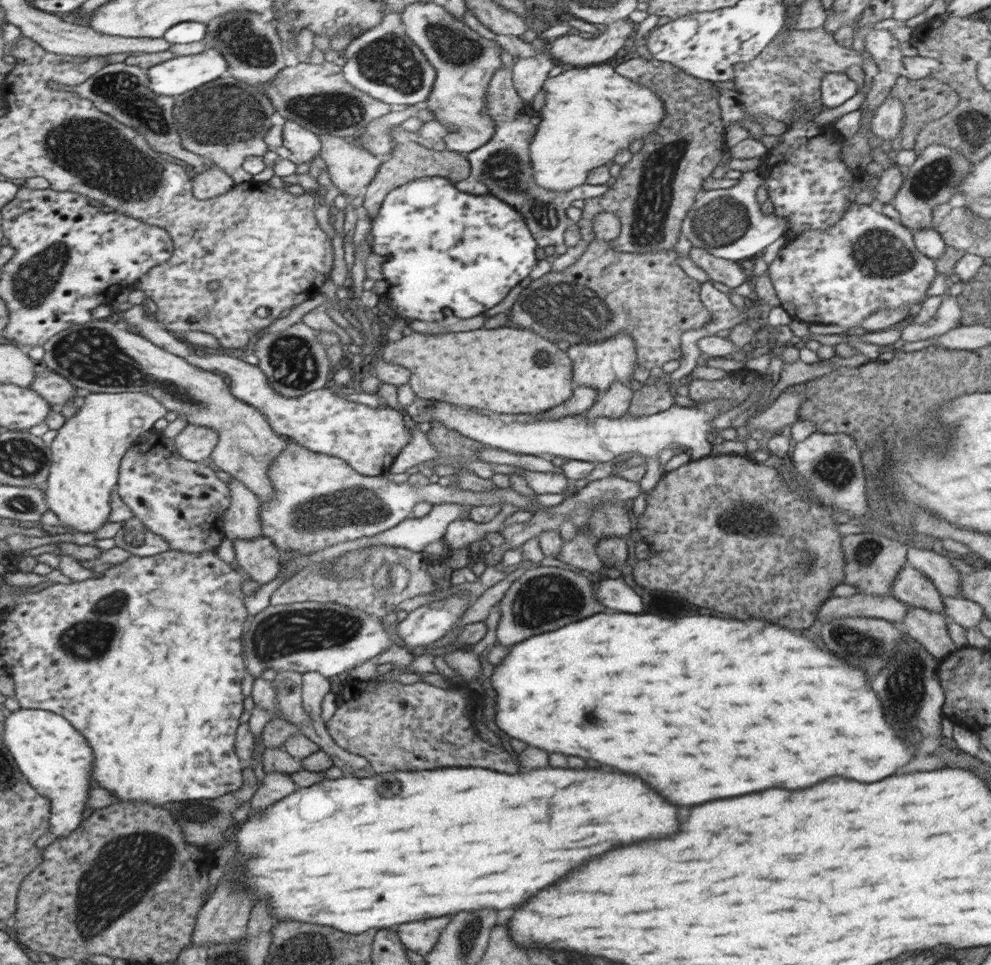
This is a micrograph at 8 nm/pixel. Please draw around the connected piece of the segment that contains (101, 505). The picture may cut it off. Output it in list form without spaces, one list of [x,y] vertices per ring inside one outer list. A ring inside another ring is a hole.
[[[138,392],[122,393],[84,393],[78,412],[69,418],[57,430],[58,434],[51,442],[52,466],[46,481],[45,500],[47,507],[58,516],[60,525],[76,532],[96,532],[112,515],[110,512],[110,494],[116,486],[118,466],[124,452],[132,442],[146,430],[154,426],[156,420],[164,418],[168,409],[150,394]]]

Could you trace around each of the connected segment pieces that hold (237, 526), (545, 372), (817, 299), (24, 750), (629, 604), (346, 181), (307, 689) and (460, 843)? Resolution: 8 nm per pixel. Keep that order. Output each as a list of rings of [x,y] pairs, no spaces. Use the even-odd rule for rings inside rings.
[[[230,478],[230,490],[233,501],[226,509],[225,532],[228,539],[254,540],[264,536],[260,523],[261,501],[245,484],[236,478]]]
[[[496,328],[496,330],[472,330],[472,332],[448,332],[448,334],[410,334],[401,339],[401,341],[392,342],[384,348],[384,355],[382,356],[382,361],[401,365],[412,370],[412,376],[409,378],[409,384],[412,387],[416,397],[420,399],[425,399],[428,401],[438,401],[450,402],[450,404],[460,404],[460,406],[472,406],[472,408],[486,408],[486,410],[492,410],[492,412],[498,412],[498,414],[516,414],[522,416],[523,418],[528,418],[530,414],[541,414],[544,411],[550,410],[559,404],[562,404],[568,398],[572,397],[574,392],[573,384],[573,366],[571,359],[567,356],[566,352],[558,350],[556,344],[544,340],[542,336],[534,334],[530,329],[525,328]]]
[[[855,202],[832,227],[806,229],[798,237],[786,241],[767,271],[781,307],[792,319],[808,324],[838,324],[852,332],[860,332],[864,319],[878,311],[923,303],[937,275],[935,260],[916,248],[914,231],[900,221],[874,211],[870,204]]]
[[[20,708],[4,720],[4,744],[27,782],[51,801],[48,832],[58,839],[79,829],[84,802],[86,796],[90,796],[92,750],[86,740],[68,724],[68,720],[52,711]]]
[[[620,577],[614,579],[602,579],[595,584],[597,602],[606,608],[612,608],[616,612],[628,612],[638,614],[644,608],[642,598],[638,596],[627,580]]]
[[[321,135],[319,139],[319,155],[326,163],[336,193],[355,198],[377,175],[383,159],[345,137]]]
[[[308,672],[302,674],[302,706],[308,716],[308,720],[321,718],[322,709],[320,704],[324,696],[330,692],[331,683],[326,676],[318,672]]]
[[[438,768],[438,770],[414,770],[414,772],[388,772],[388,773],[376,773],[376,776],[372,778],[358,778],[354,776],[343,776],[338,779],[326,779],[315,783],[306,788],[298,788],[292,794],[289,794],[282,801],[276,802],[273,806],[270,806],[264,813],[256,813],[254,810],[251,811],[251,816],[248,818],[243,826],[238,826],[238,830],[235,830],[234,836],[238,843],[236,851],[242,854],[254,854],[254,860],[248,864],[246,872],[244,872],[244,880],[250,888],[254,888],[256,892],[256,898],[268,894],[270,896],[270,904],[274,906],[274,914],[276,918],[280,920],[286,920],[286,918],[294,918],[294,920],[302,920],[302,922],[318,922],[318,924],[324,924],[324,926],[334,926],[342,932],[352,932],[352,934],[366,933],[366,930],[370,929],[381,929],[396,925],[401,925],[408,922],[416,922],[426,920],[428,918],[436,918],[436,916],[446,916],[450,914],[453,916],[456,912],[474,912],[474,910],[480,910],[480,908],[496,908],[496,910],[506,910],[506,908],[518,908],[522,902],[526,904],[532,896],[538,894],[538,890],[544,890],[548,886],[554,886],[558,880],[562,880],[564,876],[568,876],[574,868],[578,868],[580,864],[596,858],[596,856],[602,856],[604,852],[608,850],[614,850],[616,846],[628,846],[628,844],[634,844],[634,842],[644,842],[644,840],[662,840],[662,838],[668,838],[672,834],[676,834],[680,830],[680,824],[682,824],[682,816],[678,812],[678,808],[670,802],[666,802],[660,794],[656,794],[652,788],[648,788],[648,784],[644,784],[638,776],[632,776],[632,774],[614,774],[614,772],[604,772],[604,770],[574,770],[574,768],[536,768],[536,770],[528,770],[528,772],[520,772],[520,774],[504,774],[504,772],[494,772],[494,770],[486,770],[486,768]]]

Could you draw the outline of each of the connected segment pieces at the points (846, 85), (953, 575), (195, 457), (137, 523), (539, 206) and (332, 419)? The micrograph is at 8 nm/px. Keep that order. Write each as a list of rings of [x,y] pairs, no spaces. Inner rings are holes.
[[[831,72],[824,75],[820,90],[824,108],[836,108],[850,100],[852,96],[860,94],[856,82],[852,81],[845,72]]]
[[[910,545],[907,562],[916,570],[923,572],[933,582],[942,597],[962,596],[960,594],[962,574],[952,566],[948,556]]]
[[[188,423],[171,441],[171,446],[184,459],[200,463],[212,455],[218,442],[218,433],[206,426]]]
[[[136,515],[124,521],[113,537],[116,547],[139,557],[149,557],[170,549],[166,538],[154,534]]]
[[[486,142],[480,148],[470,151],[471,176],[488,187],[491,194],[513,206],[525,219],[530,232],[540,247],[556,246],[564,242],[566,229],[571,220],[566,216],[566,209],[574,200],[586,200],[604,195],[609,189],[607,184],[591,185],[586,182],[566,192],[554,192],[544,189],[534,181],[529,146],[531,142]]]
[[[136,304],[119,312],[119,316],[121,327],[127,329],[128,325],[133,325],[143,338],[149,339],[163,350],[180,355],[193,366],[202,365],[207,370],[219,371],[228,381],[230,392],[242,402],[260,409],[275,433],[294,440],[317,454],[341,459],[360,474],[371,477],[383,475],[412,438],[404,424],[404,414],[392,407],[372,408],[364,403],[345,400],[342,398],[344,394],[336,394],[332,384],[297,398],[283,398],[268,385],[268,376],[258,366],[213,350],[209,354],[205,352],[204,360],[201,360],[193,346],[185,340],[174,338],[158,321],[150,320],[144,314],[143,304]]]

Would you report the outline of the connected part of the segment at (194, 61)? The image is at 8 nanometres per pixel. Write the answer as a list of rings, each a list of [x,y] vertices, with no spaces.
[[[205,48],[200,54],[175,56],[147,69],[148,86],[160,96],[180,96],[228,73],[228,60],[220,50]]]

